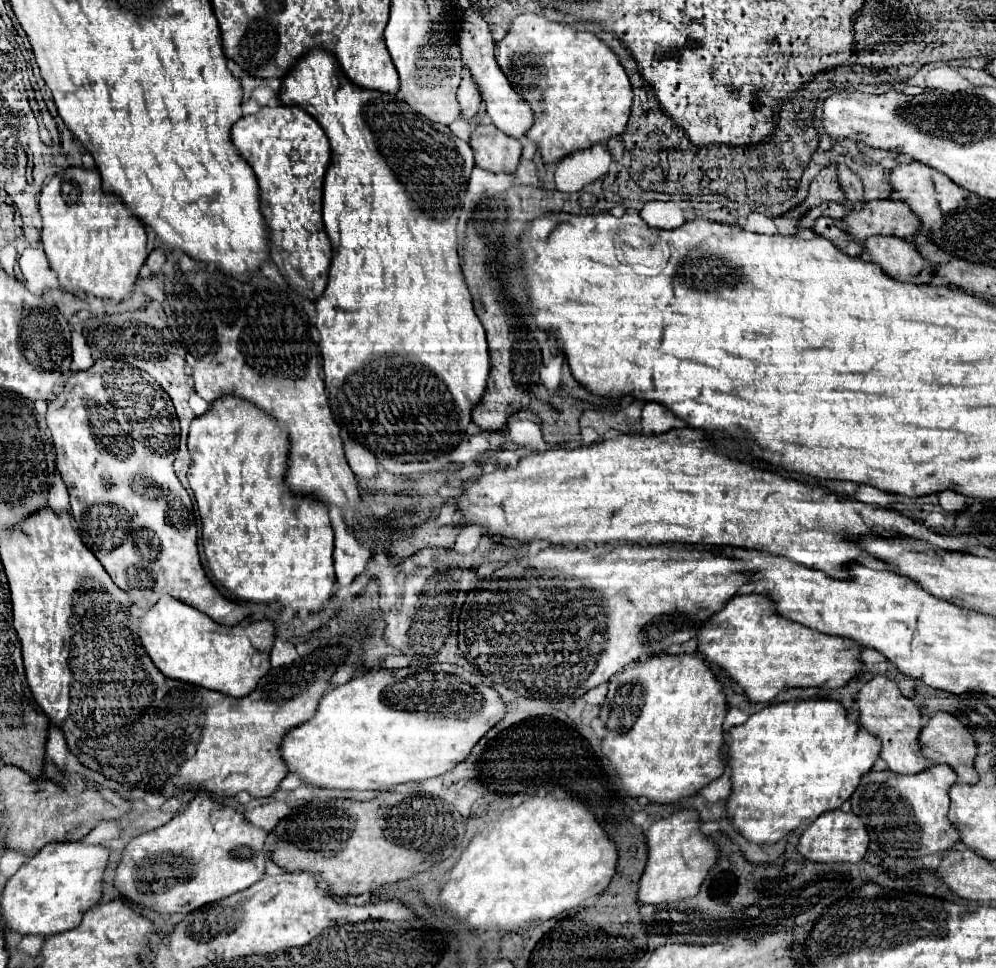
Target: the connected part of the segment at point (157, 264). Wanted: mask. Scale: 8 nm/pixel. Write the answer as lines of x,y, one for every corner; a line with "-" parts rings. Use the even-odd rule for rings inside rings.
155,248
147,258
147,266
149,266
151,272
157,272
163,264
165,264
165,250
163,248

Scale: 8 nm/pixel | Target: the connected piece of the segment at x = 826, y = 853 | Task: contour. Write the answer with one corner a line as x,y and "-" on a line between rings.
831,810
819,816
801,836
799,852
813,862
859,862
869,846
869,834
859,816
843,810

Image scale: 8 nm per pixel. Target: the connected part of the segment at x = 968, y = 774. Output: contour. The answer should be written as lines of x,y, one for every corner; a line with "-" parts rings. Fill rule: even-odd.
937,712
929,720
929,724
921,730
919,744
921,744
923,756
929,758
931,764
947,764
947,766
951,766
957,772
959,782
965,782
965,784
979,782
979,774
975,770
975,764
973,764
975,756
977,756
977,744
973,740
973,734
967,732
967,726
963,726
963,722
959,722
953,714

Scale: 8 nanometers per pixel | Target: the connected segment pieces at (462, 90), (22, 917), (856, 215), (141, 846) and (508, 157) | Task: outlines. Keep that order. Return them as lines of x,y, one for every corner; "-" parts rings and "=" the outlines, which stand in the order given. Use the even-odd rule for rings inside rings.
465,74
463,80
461,80
461,86
457,90
457,100
459,100
459,106
461,106
461,114
465,118
471,118
479,112
481,108
481,94
479,94
479,88
475,86
475,80
=
53,842
43,846
27,864
23,864
7,882
1,896
1,920
7,928
21,934
41,934
53,936
67,932
83,920
87,910
93,910
103,894
103,872
107,868
111,850
107,846
87,846
81,842
=
873,200
855,208
845,220
847,232
865,242
871,236
897,236
911,240
919,230
919,220
905,202
=
197,794
189,808
177,814
171,822
161,828
143,832
127,844
121,864
117,866
115,886
131,904
147,906
159,914
187,914
259,882
265,874
263,846
267,844
267,836
269,834
263,828
249,824
245,814
237,812
235,808
221,806
209,794
=
479,124
469,140
475,164
487,172
515,172
521,158
521,142
497,130
493,124

